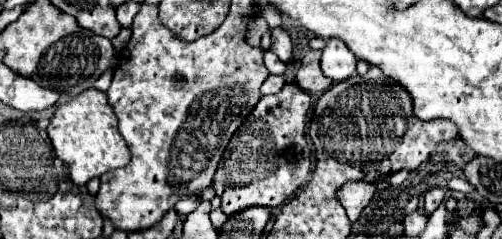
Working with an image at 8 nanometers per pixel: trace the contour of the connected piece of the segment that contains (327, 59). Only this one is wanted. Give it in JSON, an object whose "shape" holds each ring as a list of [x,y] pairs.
{"shape":[[[329,39],[321,55],[321,71],[333,81],[349,79],[355,73],[357,57],[339,39]]]}

